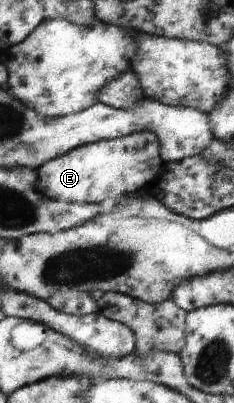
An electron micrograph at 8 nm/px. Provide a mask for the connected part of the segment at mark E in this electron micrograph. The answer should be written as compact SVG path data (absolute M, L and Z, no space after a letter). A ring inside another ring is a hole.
M150 131L81 145L38 168L36 189L43 193L44 197L68 203L98 205L110 196L118 198L130 196L143 191L145 185L150 184L162 171L160 167L163 165L160 161L162 151L158 149L162 149L162 146L158 145L158 138Z

